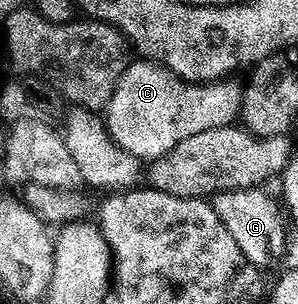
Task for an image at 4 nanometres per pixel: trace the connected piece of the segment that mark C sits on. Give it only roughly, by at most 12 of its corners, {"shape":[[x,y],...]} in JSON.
{"shape":[[123,68],[106,132],[137,160],[239,119],[244,88]]}

